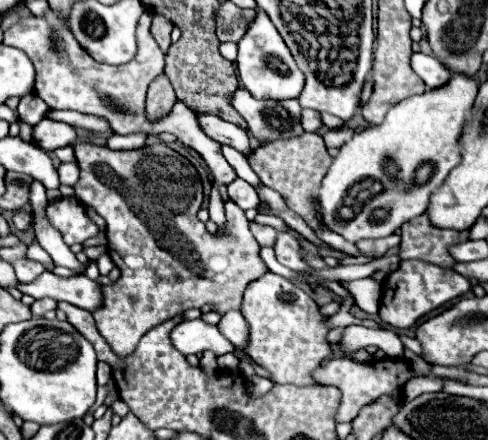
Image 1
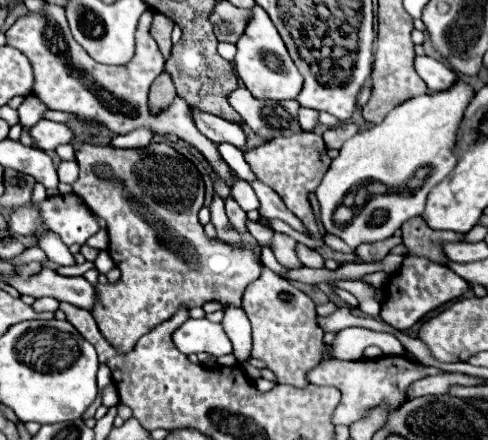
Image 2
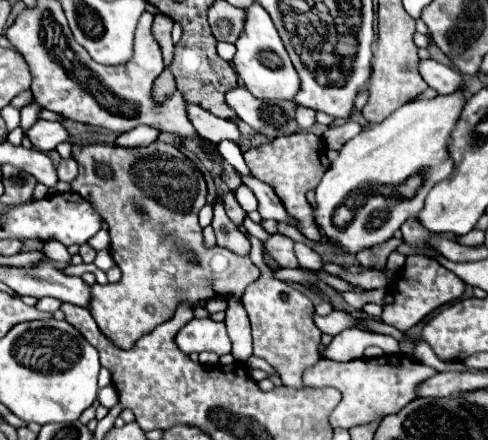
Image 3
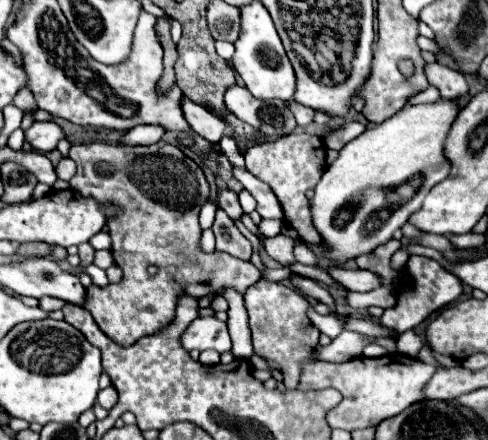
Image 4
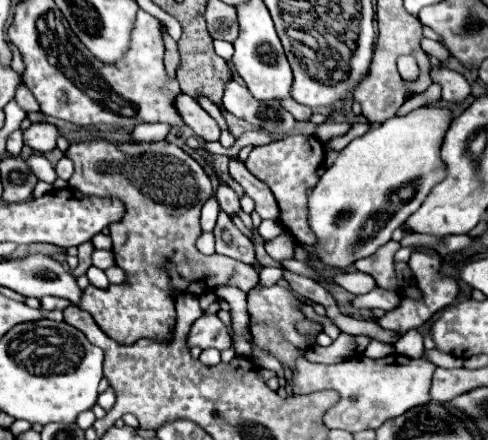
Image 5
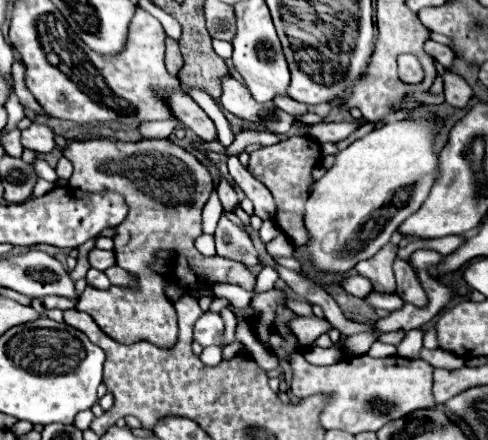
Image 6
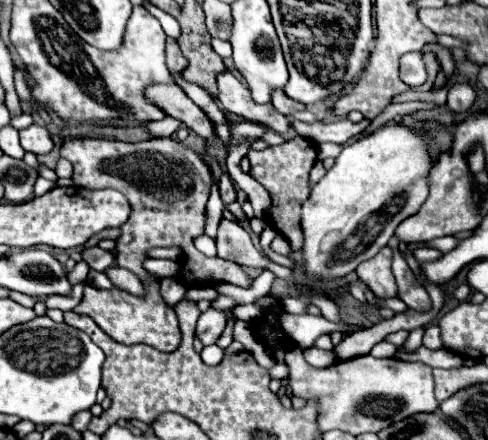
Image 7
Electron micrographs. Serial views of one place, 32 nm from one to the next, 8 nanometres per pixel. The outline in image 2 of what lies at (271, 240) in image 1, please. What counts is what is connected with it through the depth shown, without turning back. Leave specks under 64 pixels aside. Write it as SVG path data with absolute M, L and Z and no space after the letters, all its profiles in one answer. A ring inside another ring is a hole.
M248 222L248 230L250 230L250 234L258 240L260 246L270 246L270 242L272 242L272 238L274 238L274 234L276 234L272 228L262 226L262 224L258 224L258 222Z

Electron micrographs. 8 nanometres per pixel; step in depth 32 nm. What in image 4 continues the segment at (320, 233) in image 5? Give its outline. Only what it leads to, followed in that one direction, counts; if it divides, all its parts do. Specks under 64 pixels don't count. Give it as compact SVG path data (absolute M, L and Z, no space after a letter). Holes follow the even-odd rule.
M438 98L428 104L404 106L388 120L368 126L358 138L350 140L340 150L340 156L326 168L322 180L314 188L314 198L310 202L312 222L330 250L328 258L344 262L372 252L376 246L388 242L392 234L420 210L430 188L450 174L450 160L444 156L444 142L454 120L458 118L458 112L458 98ZM416 174L422 174L422 186L416 196L406 204L390 206L386 210L384 188L396 188ZM348 204L354 204L352 220L342 228L334 226L336 212Z

